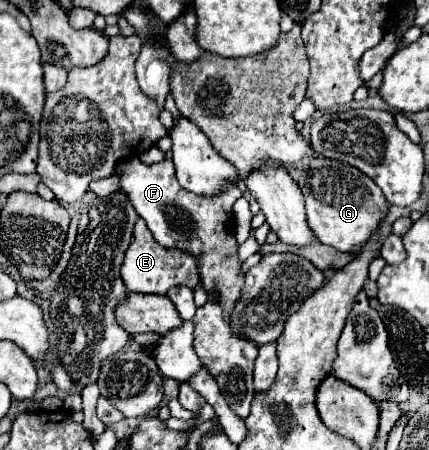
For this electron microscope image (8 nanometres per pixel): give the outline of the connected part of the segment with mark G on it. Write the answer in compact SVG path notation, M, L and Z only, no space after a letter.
M313 157L309 161L309 169L297 177L297 185L305 197L309 229L323 245L329 245L341 253L351 253L363 245L387 215L389 205L381 189L359 169L341 161Z

